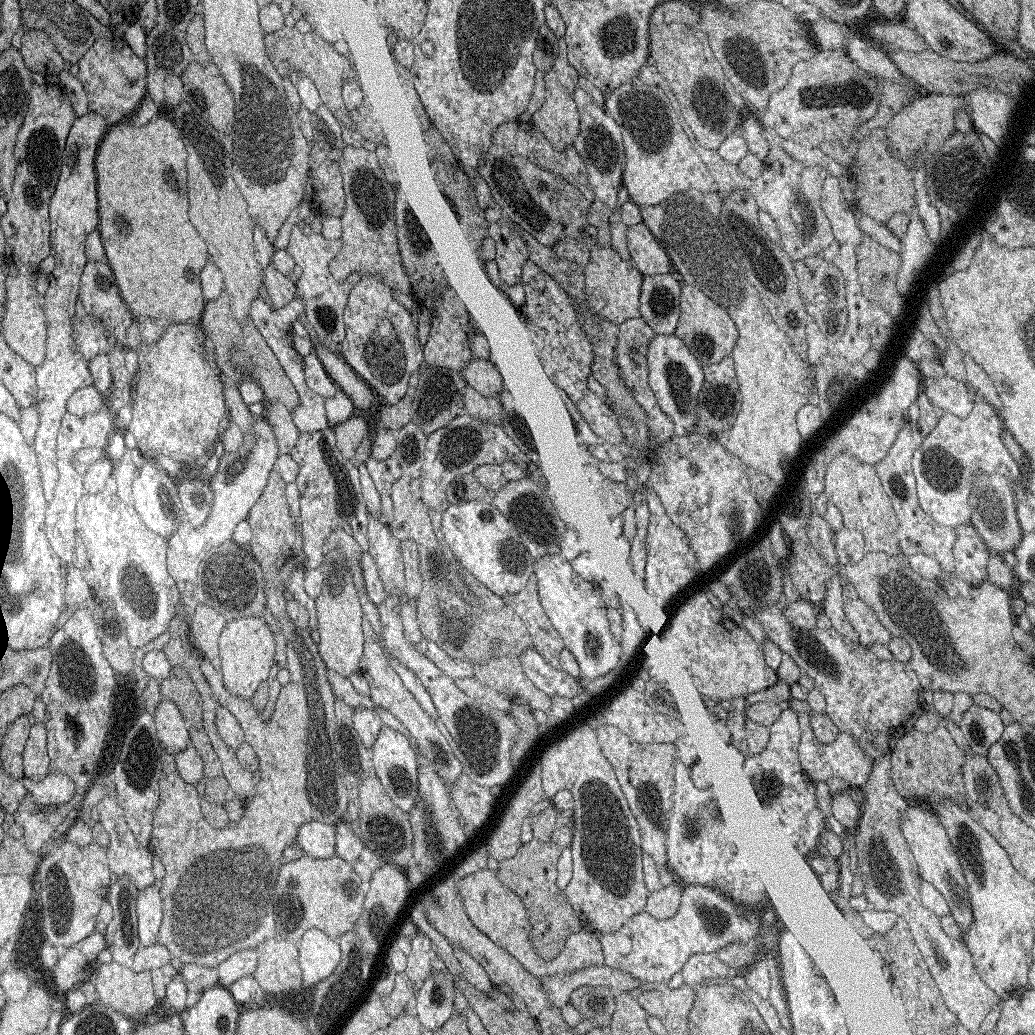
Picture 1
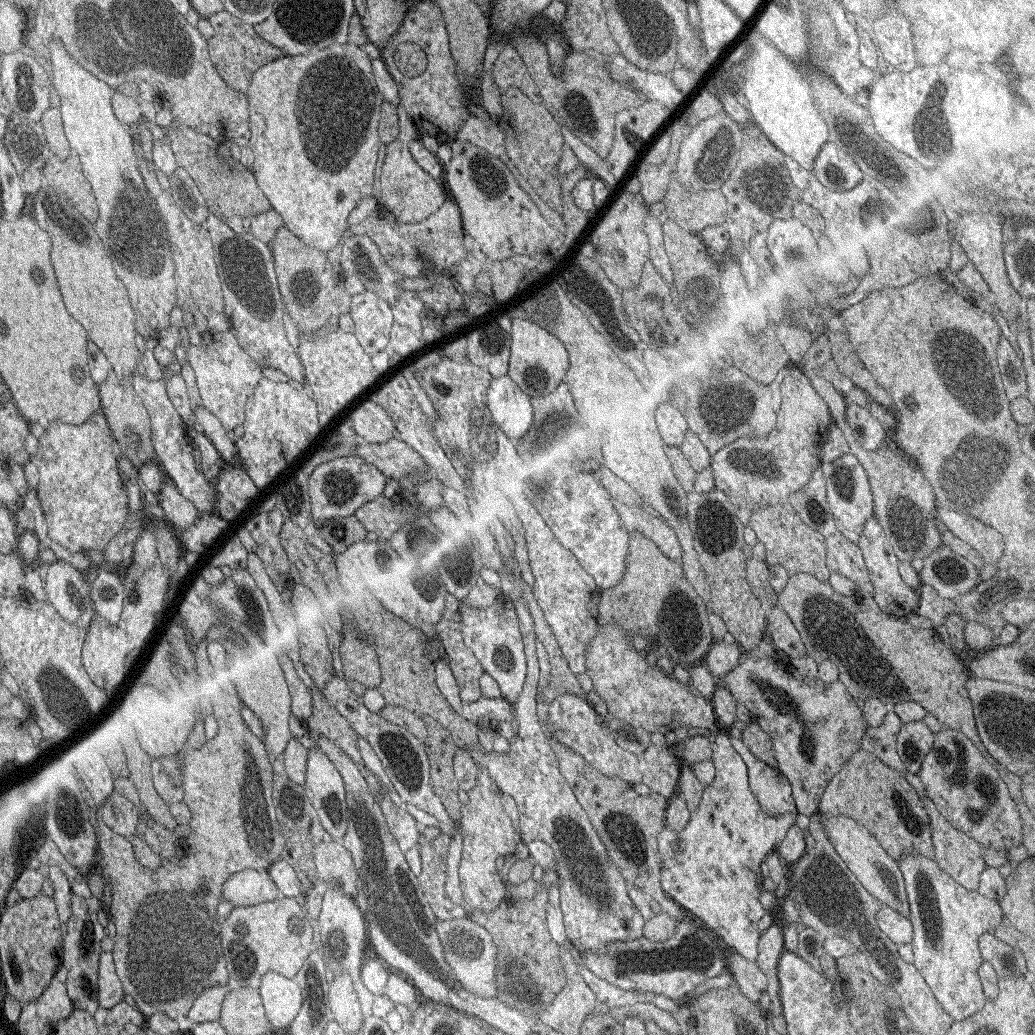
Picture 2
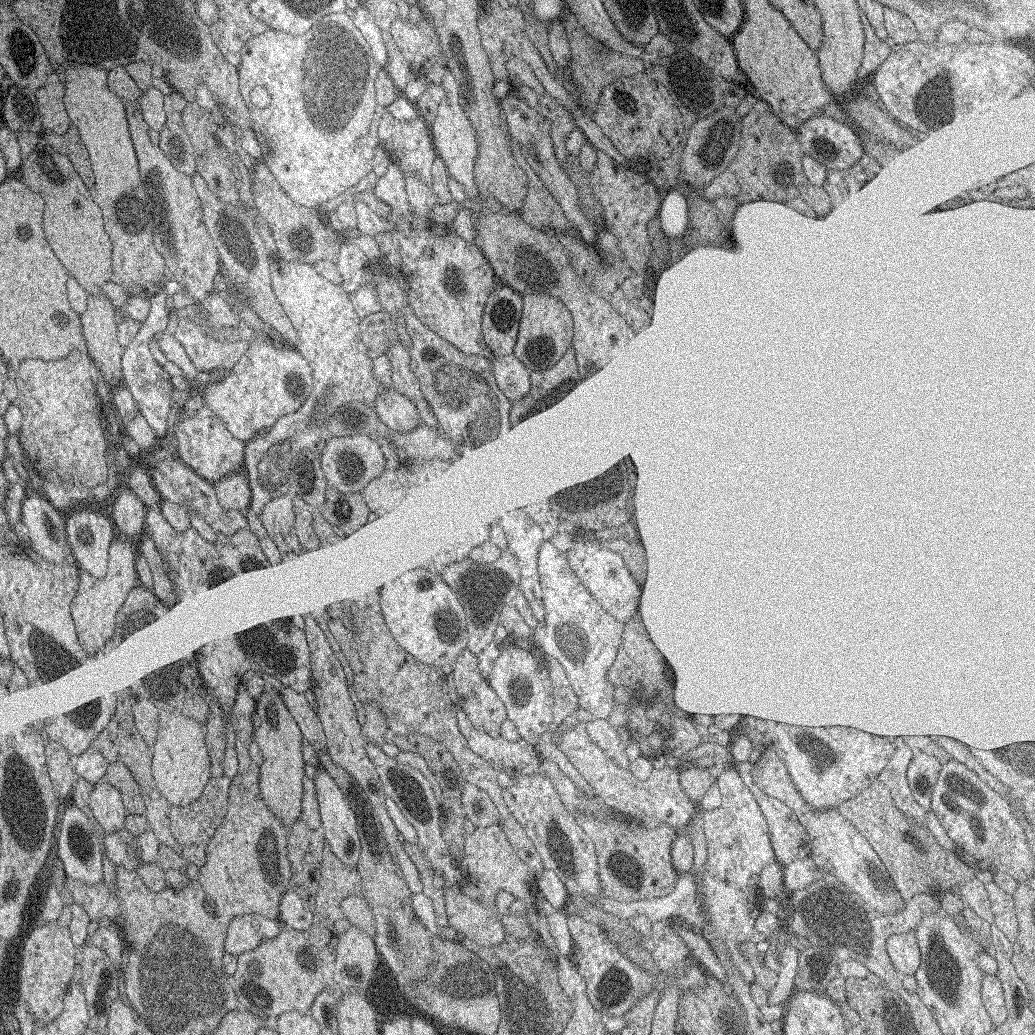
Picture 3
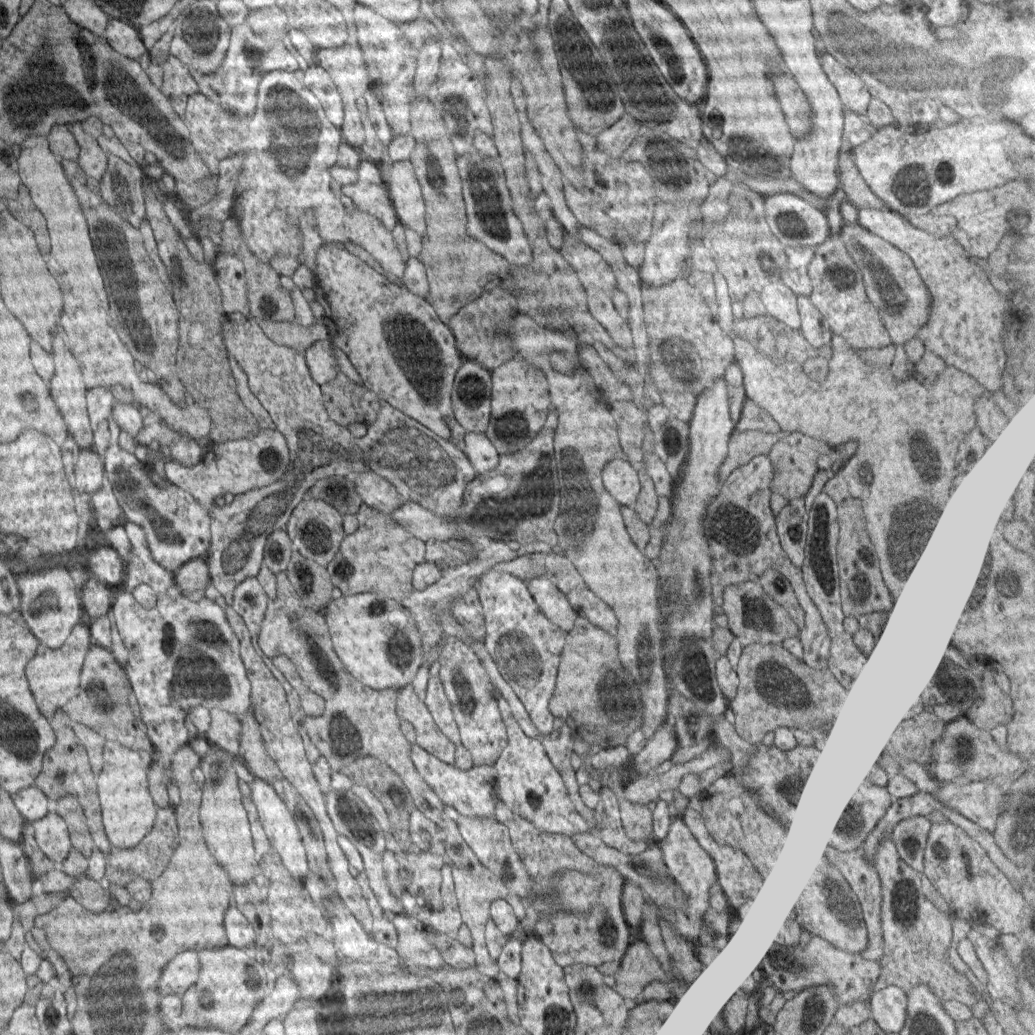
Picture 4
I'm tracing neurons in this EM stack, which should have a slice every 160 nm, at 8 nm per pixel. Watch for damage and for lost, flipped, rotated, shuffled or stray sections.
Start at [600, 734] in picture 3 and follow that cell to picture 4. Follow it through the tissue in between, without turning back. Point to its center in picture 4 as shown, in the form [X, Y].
[560, 752]

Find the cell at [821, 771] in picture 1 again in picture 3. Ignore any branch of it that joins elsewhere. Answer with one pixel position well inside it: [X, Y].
[790, 841]

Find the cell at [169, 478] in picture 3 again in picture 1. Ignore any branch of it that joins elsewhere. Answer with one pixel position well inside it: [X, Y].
[330, 488]

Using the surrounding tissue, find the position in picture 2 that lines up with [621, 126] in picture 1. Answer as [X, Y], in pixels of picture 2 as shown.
[464, 189]

